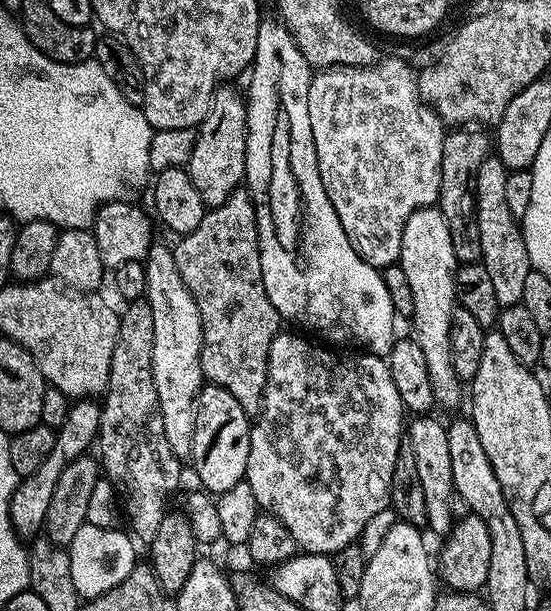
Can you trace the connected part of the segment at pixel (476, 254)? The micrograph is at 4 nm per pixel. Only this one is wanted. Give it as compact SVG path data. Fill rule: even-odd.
M463 125L451 129L443 136L441 149L441 189L439 190L438 209L449 225L449 237L453 237L453 253L460 264L478 263L481 253L481 233L477 233L475 216L475 178L477 169L492 154L493 139L483 129L472 129Z

